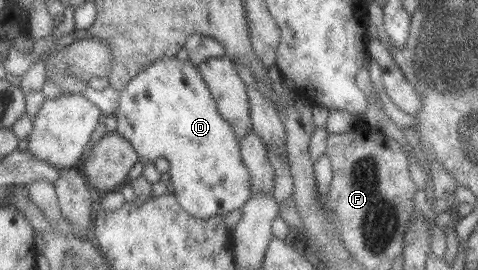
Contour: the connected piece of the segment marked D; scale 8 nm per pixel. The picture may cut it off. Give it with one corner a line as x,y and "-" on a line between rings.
161,57
161,59
153,61
151,64
147,65
147,67
142,68
141,71
133,76
125,87
118,92
117,106
115,106
113,112
109,115
115,116
116,118
117,126
115,133
123,137
132,146
139,158
148,160
151,163
155,162
156,158
167,160
169,169
164,177
165,181
171,182
173,188
171,194
176,198
177,204
191,216
203,219
215,215
225,215
227,212
231,212
231,210
241,207
241,205
243,205
243,203
251,196
250,178
249,175
247,175
247,169
241,160
237,137
235,136
235,133
233,133
231,125
217,113
215,103
213,103
213,97
211,96
211,93
209,93
209,89
205,87
201,75
197,73
197,65
191,63
189,59
186,58
185,61
181,61
177,59
177,57

